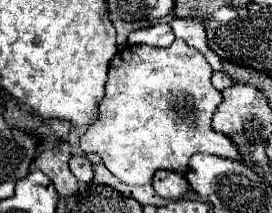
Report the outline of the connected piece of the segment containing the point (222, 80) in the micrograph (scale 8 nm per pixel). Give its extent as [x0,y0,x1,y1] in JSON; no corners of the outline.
[212,71,232,91]

